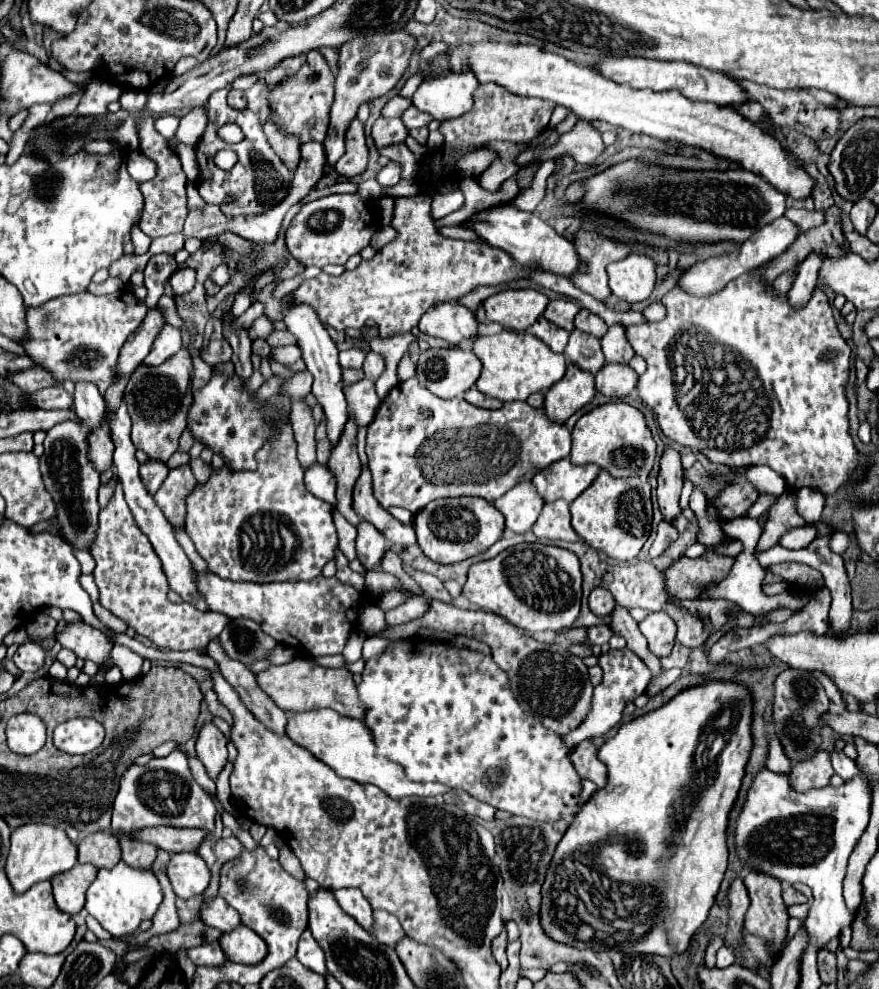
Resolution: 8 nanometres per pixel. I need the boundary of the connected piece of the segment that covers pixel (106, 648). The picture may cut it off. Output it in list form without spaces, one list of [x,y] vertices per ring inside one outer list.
[[[85,622],[69,624],[57,636],[57,640],[61,642],[63,648],[73,650],[83,660],[93,660],[97,666],[105,664],[109,660],[111,648],[113,648],[113,644],[107,640],[107,636],[101,630],[97,630]]]

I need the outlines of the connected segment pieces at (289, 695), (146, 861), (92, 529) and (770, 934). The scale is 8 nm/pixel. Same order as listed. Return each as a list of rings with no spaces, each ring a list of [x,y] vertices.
[[[297,656],[295,660],[287,664],[269,666],[267,670],[259,672],[255,678],[259,688],[267,696],[271,696],[271,700],[285,712],[331,708],[343,716],[351,716],[359,720],[365,716],[365,708],[361,706],[361,700],[357,696],[353,674],[347,670],[347,666],[323,668],[323,666],[317,666],[309,656]]]
[[[173,750],[165,758],[153,758],[149,764],[139,766],[133,764],[121,776],[119,792],[113,802],[113,820],[111,834],[119,840],[121,858],[125,864],[133,868],[151,868],[157,857],[158,848],[145,842],[137,842],[137,838],[129,838],[137,830],[149,826],[189,826],[189,828],[205,828],[213,830],[215,826],[215,804],[211,796],[197,786],[187,766],[187,754],[181,750]]]
[[[61,422],[47,430],[45,438],[45,454],[41,456],[41,474],[45,488],[53,494],[57,502],[57,522],[61,524],[61,532],[67,542],[75,550],[87,550],[97,538],[97,490],[99,490],[99,474],[89,464],[87,456],[87,434],[81,432],[81,426],[75,422]]]
[[[749,872],[743,882],[745,882],[745,886],[749,890],[749,898],[751,898],[751,906],[745,914],[745,930],[753,936],[765,938],[767,948],[773,950],[773,954],[775,954],[773,960],[777,960],[781,954],[781,948],[787,940],[787,920],[789,920],[787,906],[781,898],[781,884],[775,878],[765,876],[765,874],[757,874],[757,872]]]

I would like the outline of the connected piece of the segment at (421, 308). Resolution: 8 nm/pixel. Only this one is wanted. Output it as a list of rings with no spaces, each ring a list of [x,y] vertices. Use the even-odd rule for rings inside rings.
[[[427,194],[397,198],[391,220],[391,226],[397,230],[393,242],[351,272],[343,272],[341,276],[321,272],[317,278],[303,280],[291,294],[291,300],[311,304],[323,324],[341,332],[345,328],[361,328],[367,320],[375,320],[381,338],[385,338],[397,332],[409,332],[433,304],[457,300],[477,286],[511,282],[531,272],[529,266],[517,264],[503,250],[441,236],[433,218],[429,218],[429,206],[431,198]]]

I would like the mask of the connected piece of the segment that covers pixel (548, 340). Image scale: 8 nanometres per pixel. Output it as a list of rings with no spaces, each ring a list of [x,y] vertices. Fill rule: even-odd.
[[[543,316],[527,332],[537,336],[537,338],[541,338],[553,352],[559,352],[559,354],[563,354],[563,350],[567,346],[567,340],[569,340],[569,332],[565,332],[563,328],[551,324]]]

